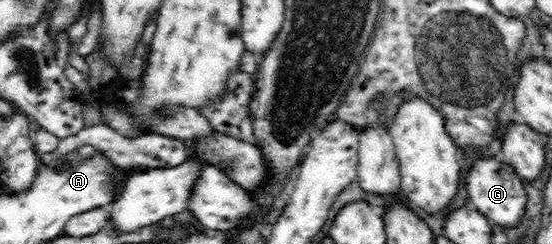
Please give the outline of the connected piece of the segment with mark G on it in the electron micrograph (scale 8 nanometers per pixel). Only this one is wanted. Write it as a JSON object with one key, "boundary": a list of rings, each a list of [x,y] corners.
{"boundary":[[[500,157],[478,158],[465,176],[465,189],[469,205],[475,207],[496,225],[513,227],[526,211],[527,192],[516,171]]]}

